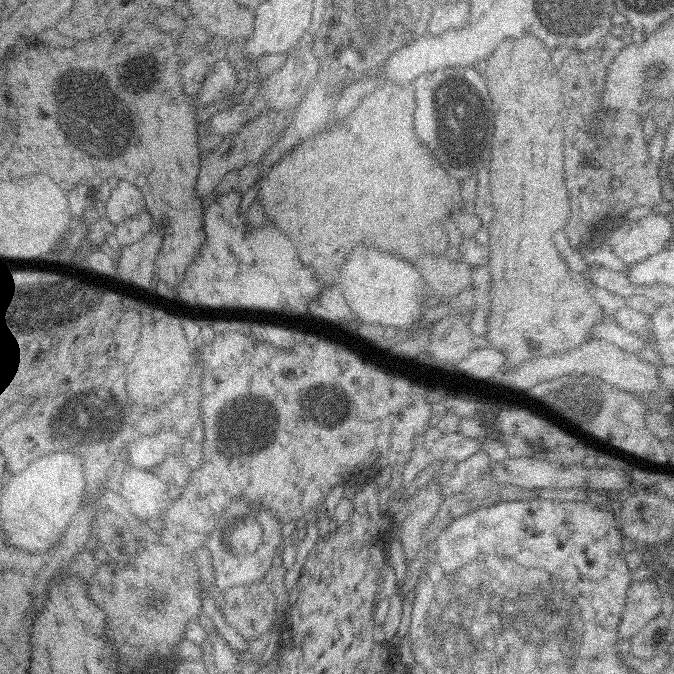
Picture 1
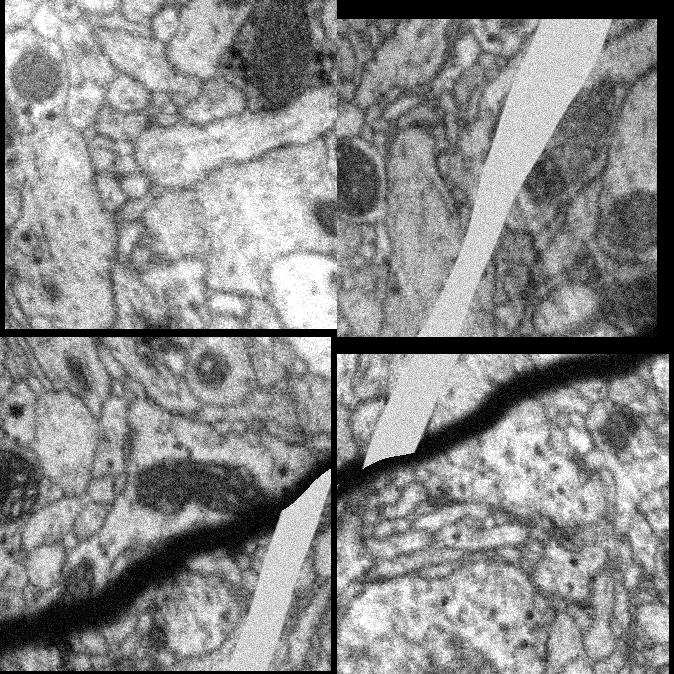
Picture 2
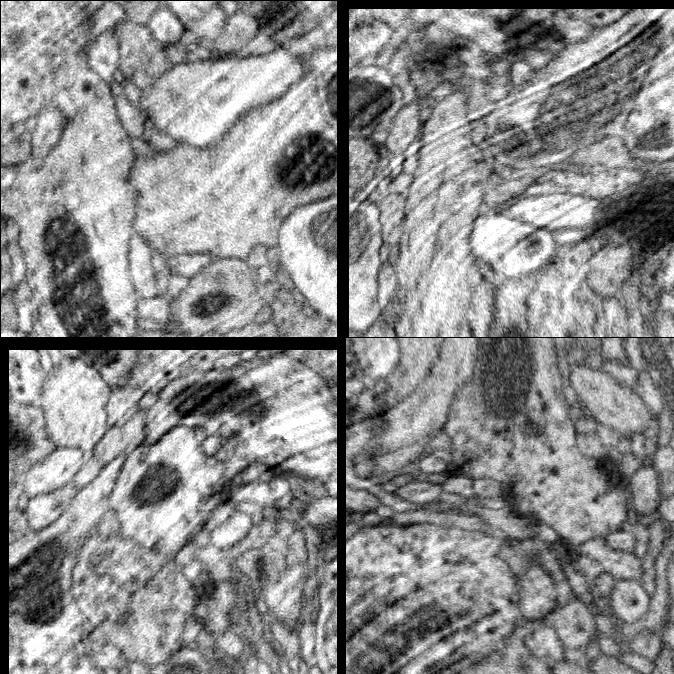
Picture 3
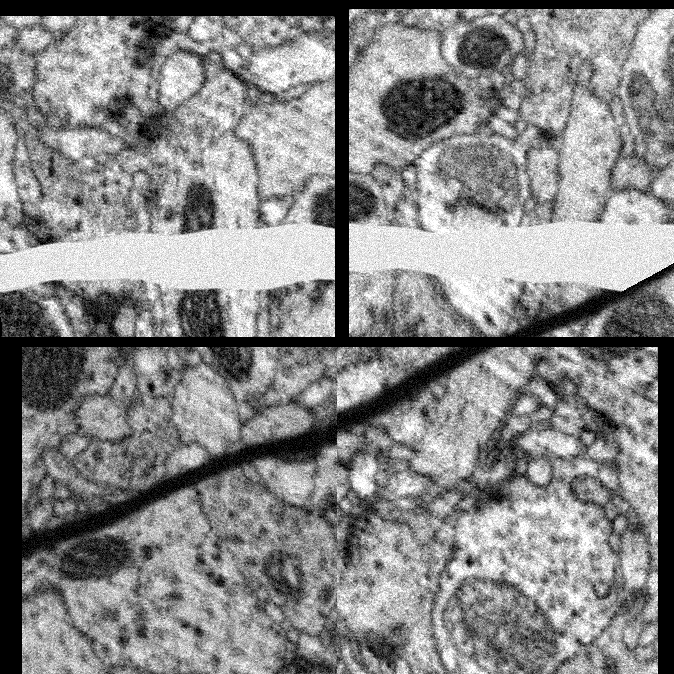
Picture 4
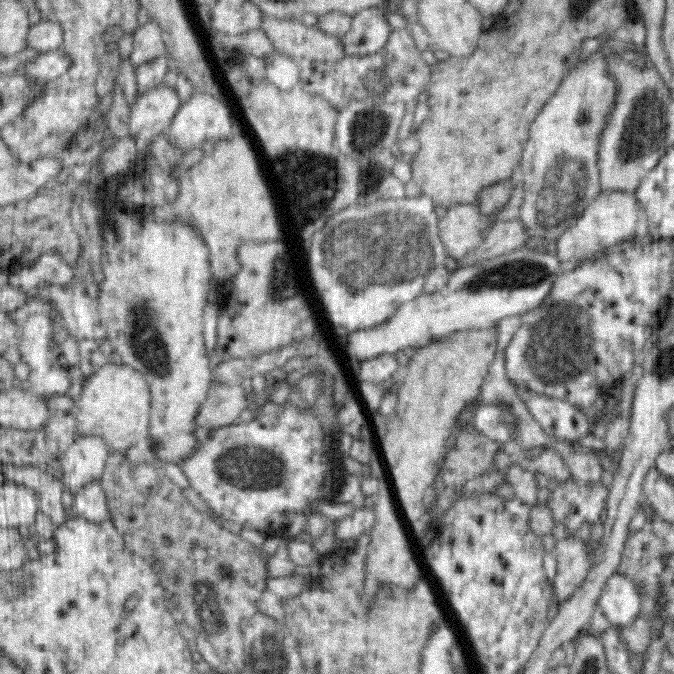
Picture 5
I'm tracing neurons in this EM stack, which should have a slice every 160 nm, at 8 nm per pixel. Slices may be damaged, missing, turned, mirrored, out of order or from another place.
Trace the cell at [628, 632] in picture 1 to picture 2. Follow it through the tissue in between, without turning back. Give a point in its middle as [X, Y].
[565, 644]

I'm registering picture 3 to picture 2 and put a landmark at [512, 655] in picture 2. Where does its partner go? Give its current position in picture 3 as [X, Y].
[470, 604]

